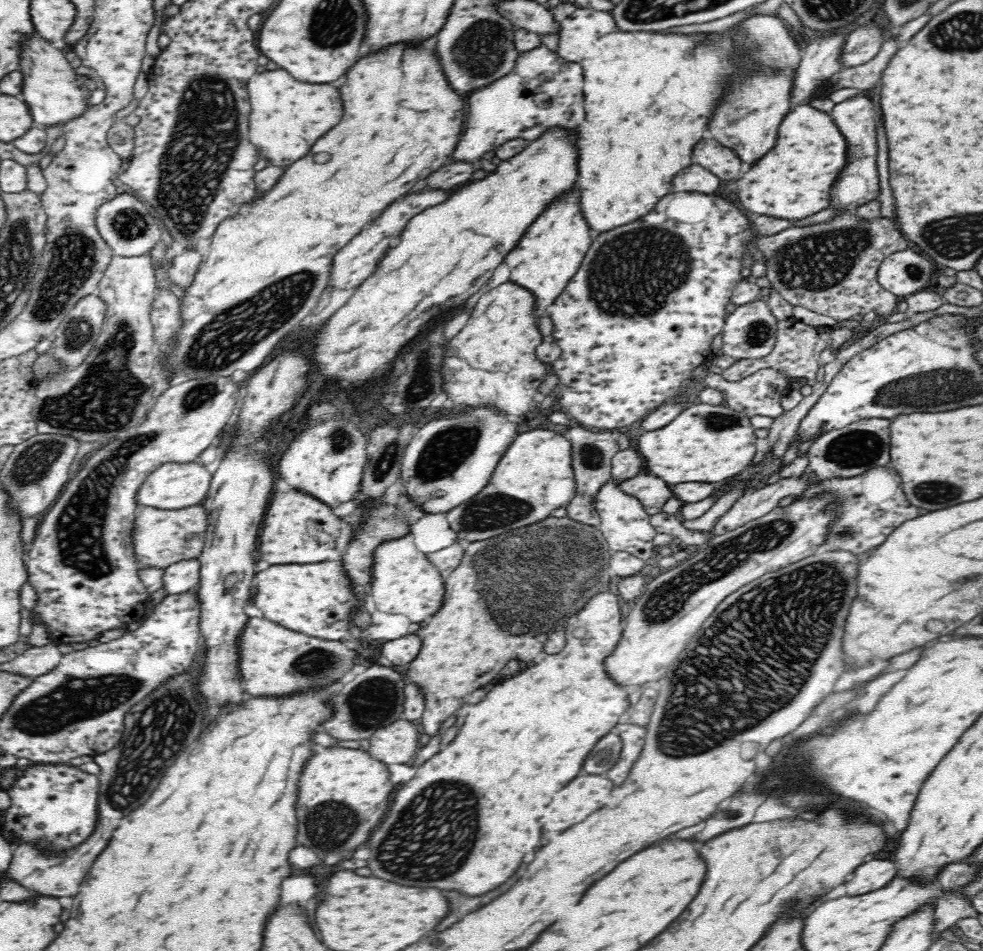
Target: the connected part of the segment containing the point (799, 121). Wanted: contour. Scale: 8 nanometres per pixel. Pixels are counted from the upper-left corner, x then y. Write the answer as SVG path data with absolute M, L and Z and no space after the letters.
M806 103L794 105L786 114L786 120L782 120L780 124L778 144L736 182L738 198L742 208L747 212L794 221L802 220L830 206L830 188L836 180L836 174L842 172L844 166L846 166L846 140L842 138L841 130L836 126L831 113L820 111Z

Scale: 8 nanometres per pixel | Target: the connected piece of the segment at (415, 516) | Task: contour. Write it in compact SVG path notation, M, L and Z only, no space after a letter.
M402 494L398 504L396 506L388 506L388 504L376 504L376 502L370 502L368 504L368 516L366 520L356 528L356 538L348 542L346 546L346 554L342 556L342 564L344 564L344 572L346 576L350 578L350 586L354 588L360 604L358 604L358 610L352 614L352 624L358 626L358 630L366 630L366 626L370 624L372 620L372 613L366 609L364 600L369 595L368 590L371 590L370 580L372 580L372 574L368 568L374 566L374 553L372 550L376 550L382 542L391 541L394 539L402 538L406 534L411 534L410 524L416 524L422 517L425 517L429 512L422 510L417 502L409 494Z

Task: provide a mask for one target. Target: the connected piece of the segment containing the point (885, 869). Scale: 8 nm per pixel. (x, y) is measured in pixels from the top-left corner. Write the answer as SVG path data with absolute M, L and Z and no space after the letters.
M870 860L858 866L854 876L846 882L848 896L860 896L862 892L872 892L886 886L896 876L894 864L888 860Z

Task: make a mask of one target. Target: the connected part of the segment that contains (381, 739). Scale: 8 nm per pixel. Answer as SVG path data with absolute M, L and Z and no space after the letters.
M402 718L376 730L369 738L368 752L384 764L406 764L420 747L419 736L414 722Z

